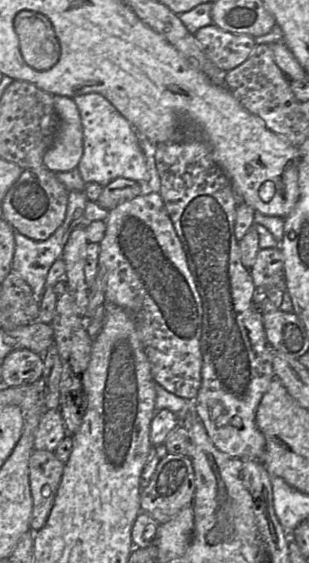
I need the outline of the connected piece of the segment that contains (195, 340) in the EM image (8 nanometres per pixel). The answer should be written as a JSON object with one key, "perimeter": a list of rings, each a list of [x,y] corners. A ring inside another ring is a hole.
{"perimeter":[[[149,191],[139,195],[129,201],[121,203],[115,209],[109,210],[104,221],[106,225],[105,235],[99,243],[100,252],[98,258],[98,270],[102,270],[106,280],[105,300],[122,307],[133,321],[138,338],[150,364],[152,376],[156,383],[166,391],[189,401],[194,401],[201,387],[202,377],[202,353],[200,348],[200,338],[202,334],[202,301],[197,290],[193,275],[189,269],[186,253],[183,245],[175,231],[173,223],[164,205],[162,196],[158,191]]]}

